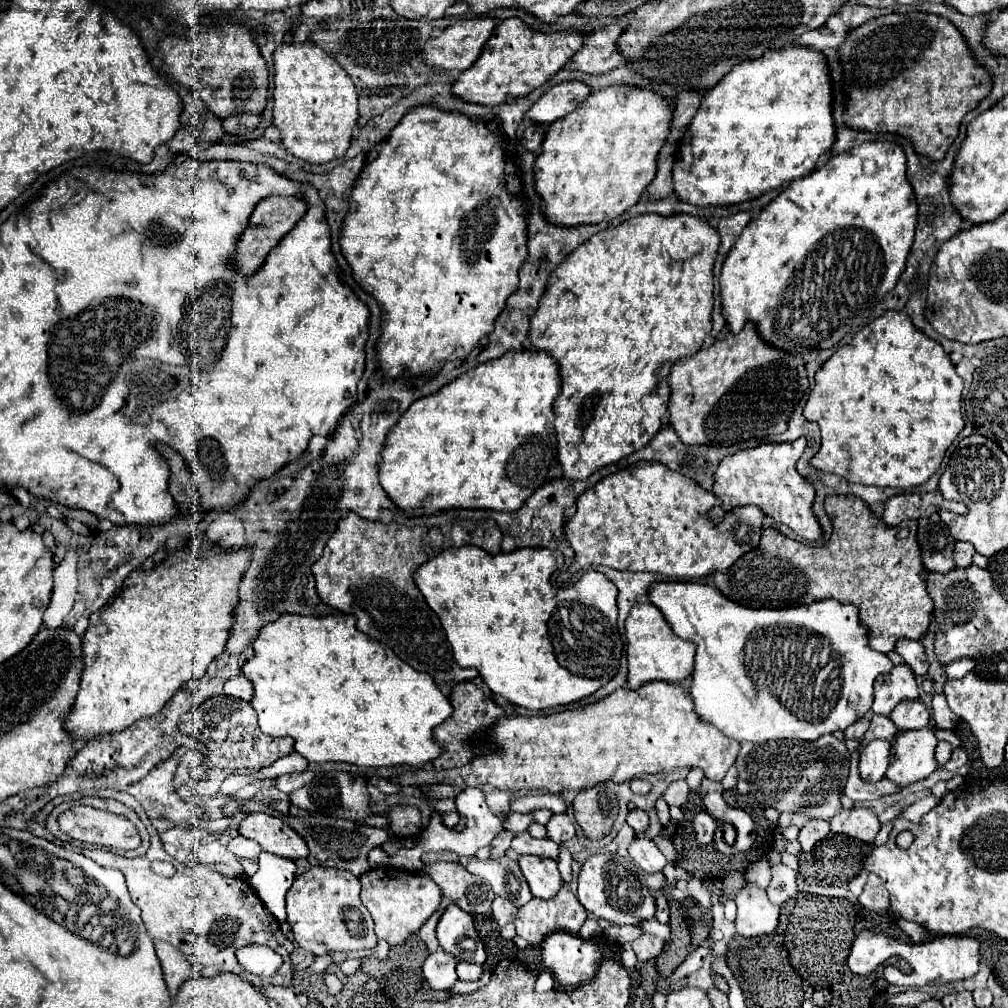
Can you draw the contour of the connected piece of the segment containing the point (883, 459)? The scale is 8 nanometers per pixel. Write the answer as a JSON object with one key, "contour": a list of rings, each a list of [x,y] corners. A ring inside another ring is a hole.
{"contour":[[[886,311],[880,319],[872,321],[872,323],[866,325],[862,331],[858,331],[858,333],[854,335],[854,339],[852,339],[850,345],[838,349],[838,351],[822,365],[822,369],[820,369],[820,371],[816,373],[816,377],[814,377],[814,389],[810,391],[810,397],[808,397],[808,401],[806,401],[804,417],[806,417],[808,421],[818,423],[820,433],[822,433],[822,445],[820,445],[820,451],[810,459],[810,465],[812,465],[814,469],[822,471],[822,473],[834,473],[834,475],[844,477],[846,481],[862,483],[862,485],[910,489],[910,487],[918,487],[918,485],[926,483],[926,481],[936,473],[936,469],[940,467],[946,449],[953,444],[956,435],[964,429],[964,419],[962,419],[962,411],[960,411],[962,387],[964,387],[964,381],[956,375],[954,365],[952,365],[950,357],[944,353],[944,349],[942,349],[936,341],[932,341],[932,339],[928,339],[926,335],[922,335],[904,313]]]}

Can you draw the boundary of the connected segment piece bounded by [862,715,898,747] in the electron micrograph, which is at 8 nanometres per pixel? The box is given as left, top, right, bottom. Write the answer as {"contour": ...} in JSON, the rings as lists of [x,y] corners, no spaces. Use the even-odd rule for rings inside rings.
{"contour":[[[874,715],[870,729],[866,731],[866,735],[864,735],[864,739],[862,739],[862,747],[864,747],[868,741],[880,739],[880,737],[892,741],[896,733],[898,733],[898,729],[896,729],[896,725],[892,725],[892,719],[890,719],[888,715]]]}

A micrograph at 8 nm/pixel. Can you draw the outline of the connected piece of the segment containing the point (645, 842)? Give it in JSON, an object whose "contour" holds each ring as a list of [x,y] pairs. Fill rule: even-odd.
{"contour":[[[646,837],[634,839],[634,843],[628,847],[628,853],[646,873],[658,873],[666,867],[666,857],[660,853],[652,839]]]}

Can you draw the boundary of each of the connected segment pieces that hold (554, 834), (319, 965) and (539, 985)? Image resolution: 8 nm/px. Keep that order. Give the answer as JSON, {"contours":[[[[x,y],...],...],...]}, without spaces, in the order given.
{"contours":[[[[562,813],[562,815],[552,815],[552,819],[546,823],[546,835],[554,843],[562,845],[576,835],[576,829],[574,829],[572,819],[566,813]]],[[[328,955],[318,956],[314,962],[307,968],[309,973],[324,973],[325,969],[332,964],[332,958]]],[[[542,971],[538,981],[536,981],[536,991],[548,991],[552,989],[556,983],[554,983],[554,975],[550,971]]]]}

